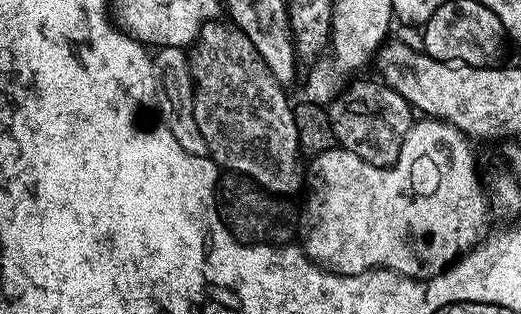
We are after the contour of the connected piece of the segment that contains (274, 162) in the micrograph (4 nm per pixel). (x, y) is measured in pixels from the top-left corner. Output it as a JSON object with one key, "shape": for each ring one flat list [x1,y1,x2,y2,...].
{"shape":[[228,21,207,23,190,48,188,64,196,86,194,121,198,121,202,141,206,141,208,155,217,168,251,179,255,186,264,188,270,195,292,197,299,187,301,190,306,183,306,159,298,141,298,125,294,125,294,107,291,102,288,104,289,92,281,87,274,73,266,69,266,61,262,61,250,37]]}

